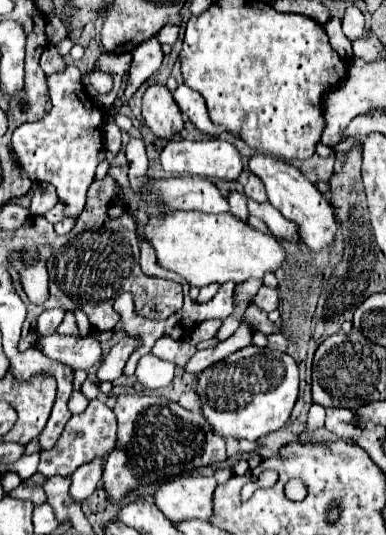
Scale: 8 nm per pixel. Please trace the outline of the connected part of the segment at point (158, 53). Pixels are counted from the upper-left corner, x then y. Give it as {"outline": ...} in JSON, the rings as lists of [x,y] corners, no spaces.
{"outline":[[[150,38],[148,42],[136,46],[136,50],[132,50],[132,64],[128,70],[128,86],[126,86],[124,98],[119,98],[117,103],[110,107],[109,113],[117,114],[116,108],[128,102],[132,94],[160,68],[160,64],[162,64],[162,50],[156,38]]]}

